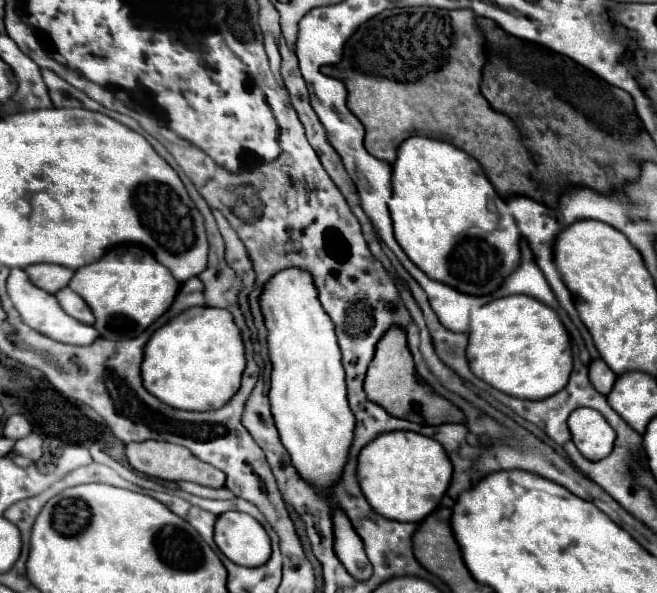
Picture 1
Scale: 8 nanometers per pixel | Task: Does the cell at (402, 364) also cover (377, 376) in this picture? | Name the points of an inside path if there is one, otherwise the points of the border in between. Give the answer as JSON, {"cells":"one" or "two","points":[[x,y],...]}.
{"cells":"one","points":[[390,373]]}

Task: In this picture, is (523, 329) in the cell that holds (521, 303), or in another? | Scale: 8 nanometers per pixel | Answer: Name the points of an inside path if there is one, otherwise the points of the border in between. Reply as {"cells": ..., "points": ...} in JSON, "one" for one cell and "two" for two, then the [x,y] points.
{"cells":"one","points":[[528,306]]}

